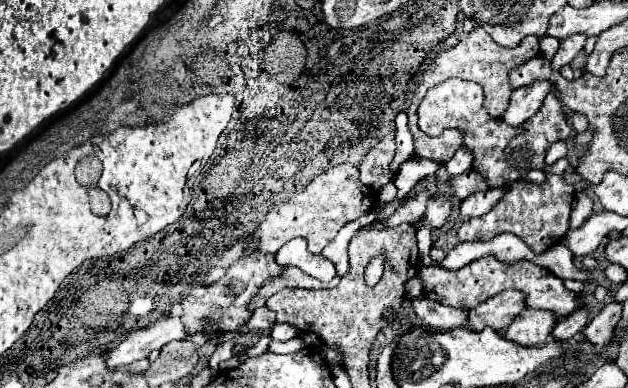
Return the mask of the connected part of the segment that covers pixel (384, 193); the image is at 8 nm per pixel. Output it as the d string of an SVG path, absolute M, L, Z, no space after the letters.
M389 182L377 190L377 200L382 203L388 203L395 197L397 188L393 182Z

